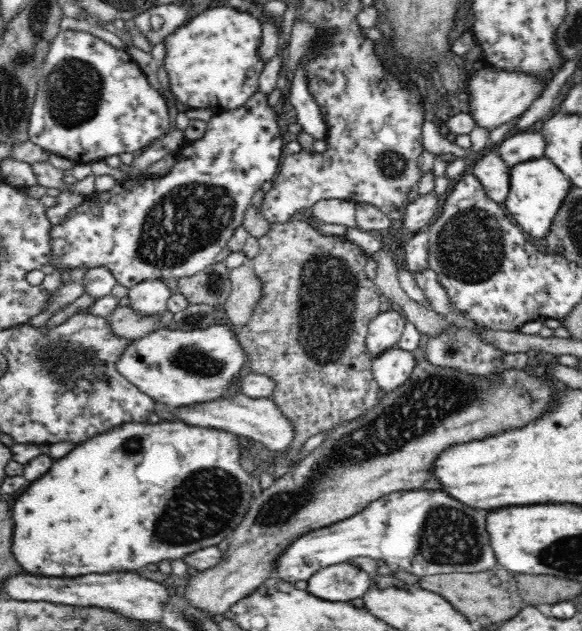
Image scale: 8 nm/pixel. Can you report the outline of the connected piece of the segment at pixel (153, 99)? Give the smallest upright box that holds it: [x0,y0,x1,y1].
[28,31,170,163]

